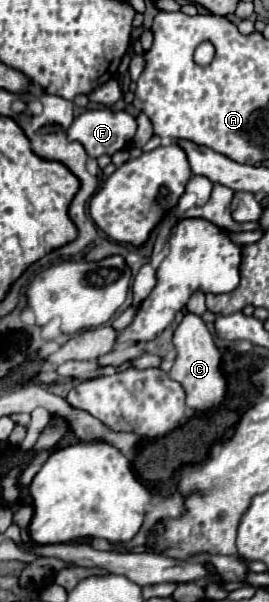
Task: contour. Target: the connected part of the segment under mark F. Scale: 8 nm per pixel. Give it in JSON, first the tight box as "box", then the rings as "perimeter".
{"box":[68,108,136,156],"perimeter":[[[110,108],[86,110],[68,128],[68,140],[80,142],[88,156],[116,154],[124,150],[136,134],[136,120],[128,112],[112,112]]]}

